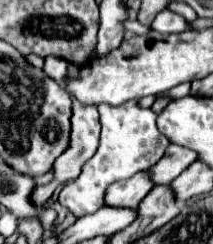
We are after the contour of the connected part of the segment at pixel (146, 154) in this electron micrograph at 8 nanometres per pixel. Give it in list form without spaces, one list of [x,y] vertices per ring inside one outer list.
[[[126,102],[120,106],[108,106],[100,104],[100,124],[102,124],[102,134],[100,134],[100,146],[96,154],[84,164],[82,174],[64,184],[58,202],[68,208],[76,218],[86,216],[96,212],[102,206],[104,198],[104,188],[116,180],[128,180],[136,172],[148,170],[152,164],[156,164],[162,156],[166,146],[170,144],[166,136],[162,136],[156,128],[156,114],[150,108],[138,108],[136,102]]]

